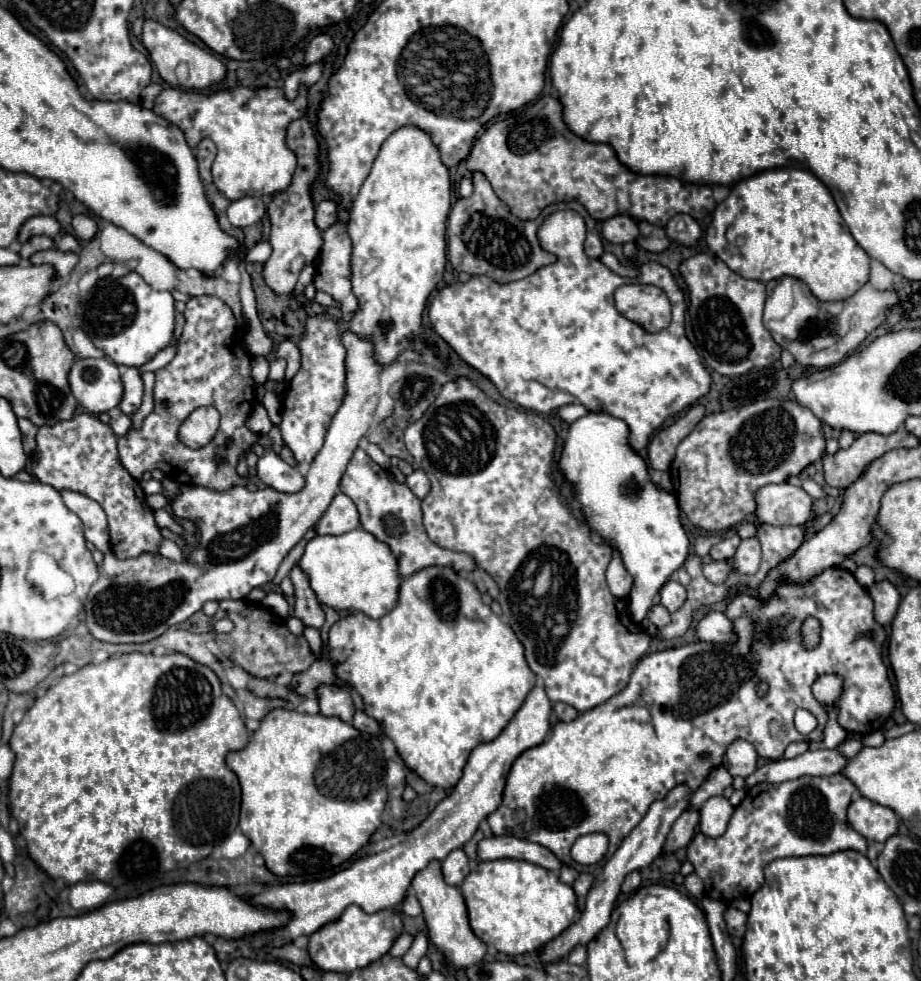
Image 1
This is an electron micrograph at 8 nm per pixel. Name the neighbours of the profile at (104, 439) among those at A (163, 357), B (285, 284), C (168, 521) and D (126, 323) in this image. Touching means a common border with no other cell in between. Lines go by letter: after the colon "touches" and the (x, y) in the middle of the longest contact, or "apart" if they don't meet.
A: apart
B: apart
C: touches (154, 520)
D: apart

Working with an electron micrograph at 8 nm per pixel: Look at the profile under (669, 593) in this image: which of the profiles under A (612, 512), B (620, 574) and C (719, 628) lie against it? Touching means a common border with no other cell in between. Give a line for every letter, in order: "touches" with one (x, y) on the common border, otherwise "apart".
A: touches (664, 584)
B: apart
C: apart

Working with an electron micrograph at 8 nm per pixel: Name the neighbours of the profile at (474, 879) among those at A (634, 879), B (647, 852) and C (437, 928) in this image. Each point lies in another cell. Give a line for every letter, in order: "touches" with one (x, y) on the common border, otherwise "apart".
A: apart
B: touches (560, 933)
C: touches (468, 920)

